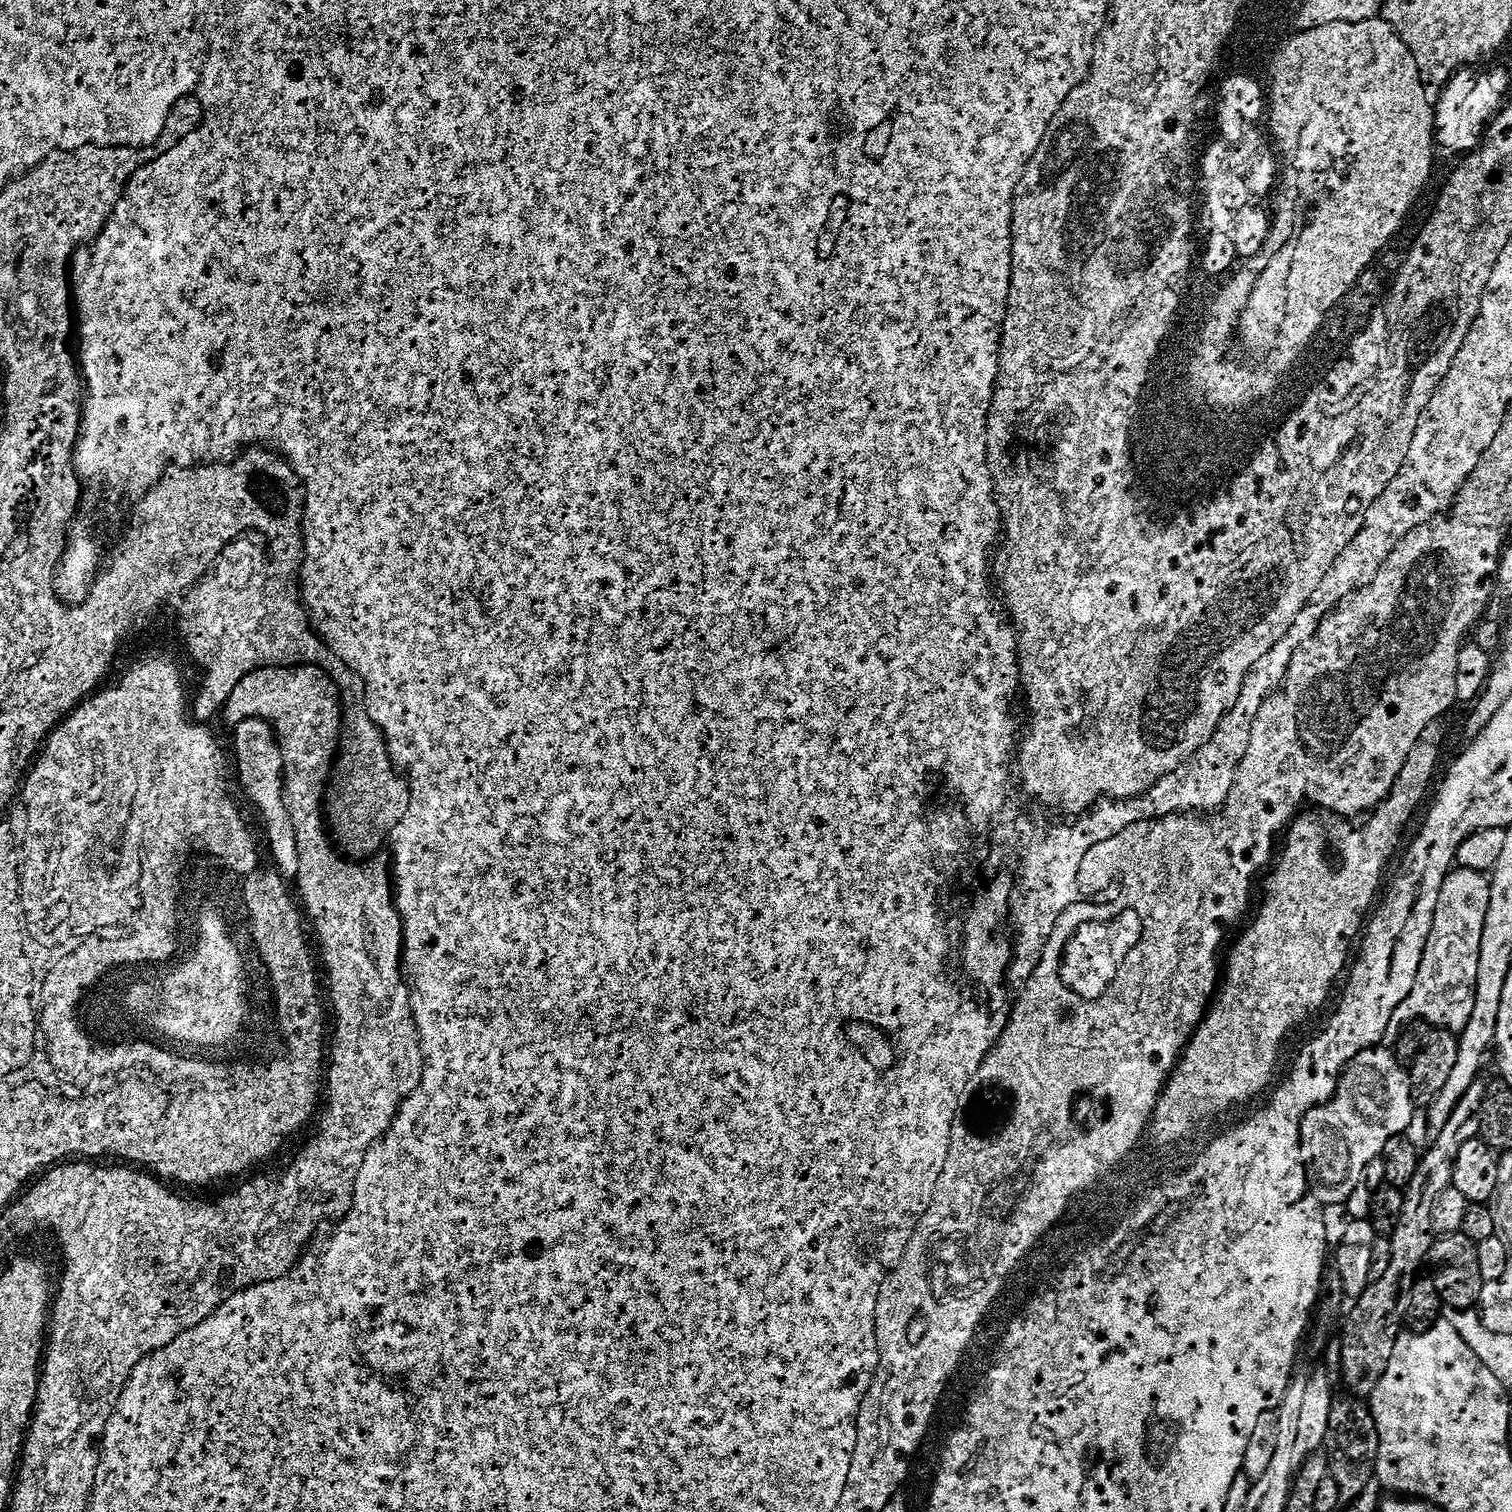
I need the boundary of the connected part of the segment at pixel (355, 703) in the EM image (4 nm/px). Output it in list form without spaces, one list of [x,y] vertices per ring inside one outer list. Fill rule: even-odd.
[[[347,666],[333,667],[330,675],[340,692],[343,708],[340,742],[322,808],[335,847],[342,852],[344,848],[343,855],[347,859],[364,862],[369,859],[367,856],[379,850],[380,844],[382,848],[388,828],[404,816],[404,808],[408,808],[408,792],[404,792],[404,784],[400,784],[400,780],[392,780],[383,733],[370,718],[368,706],[358,689],[355,671]],[[388,780],[392,780],[390,790]]]

